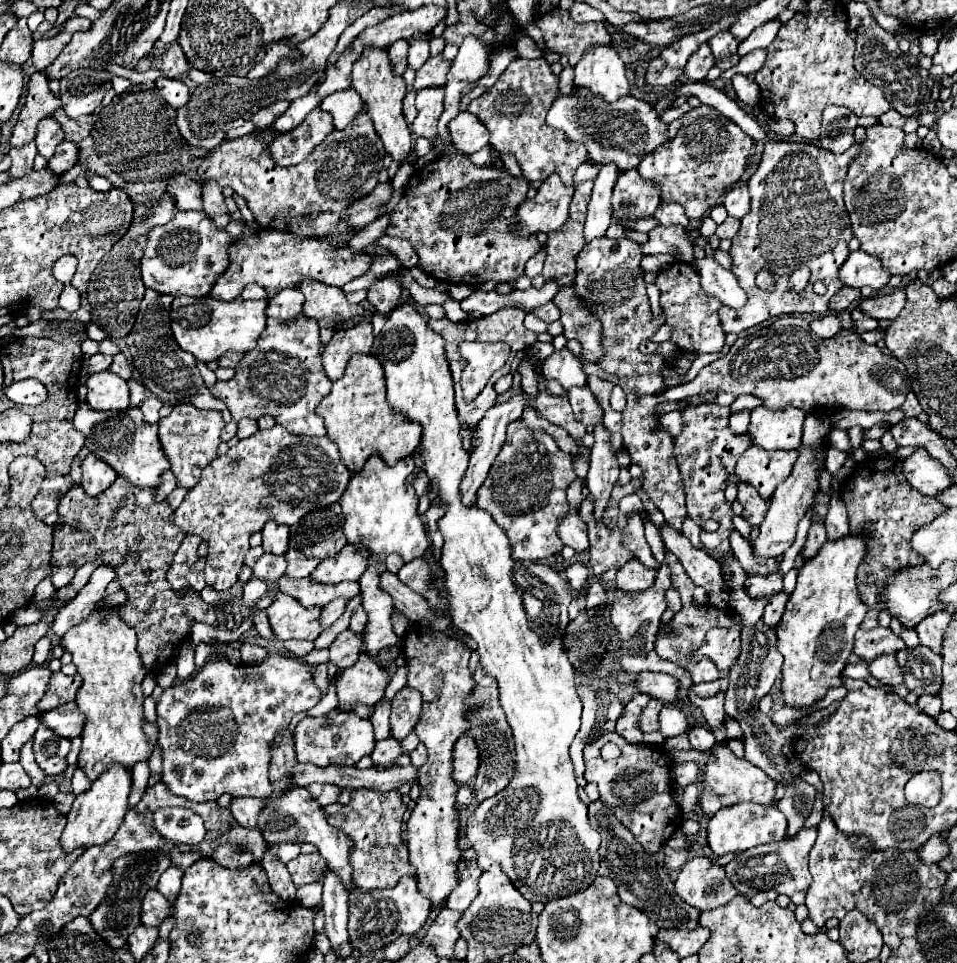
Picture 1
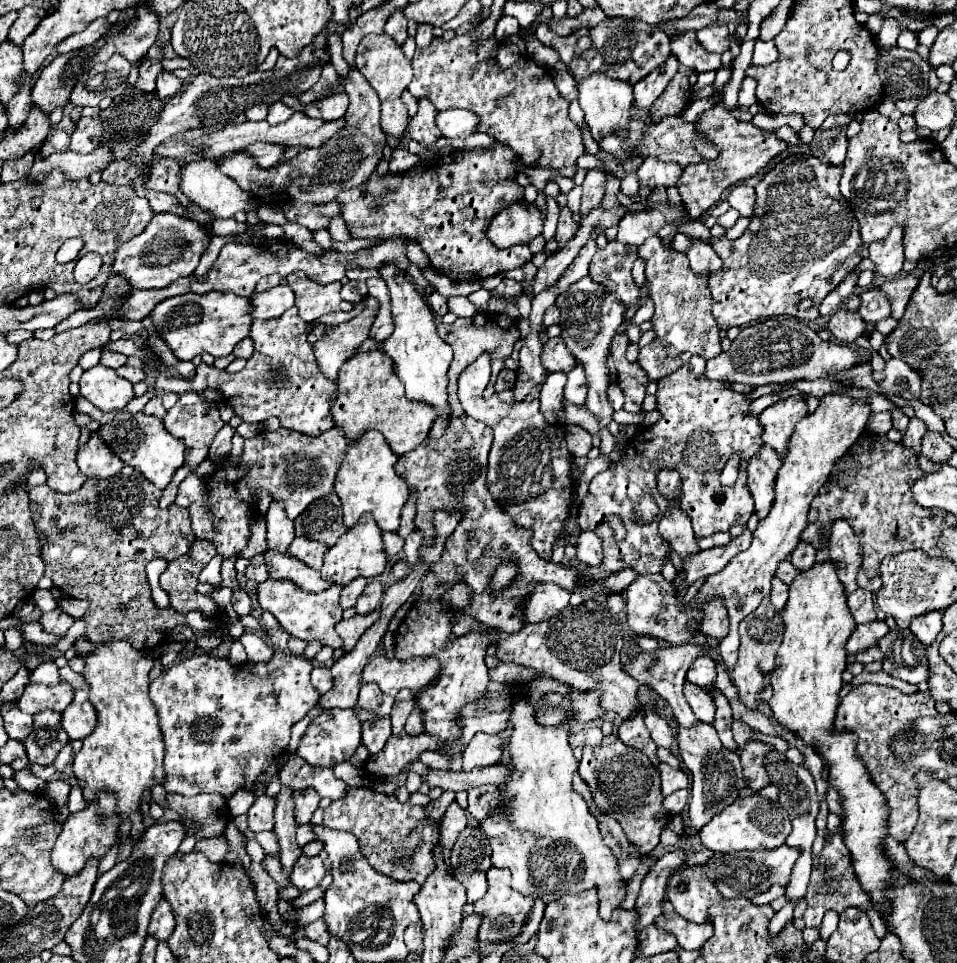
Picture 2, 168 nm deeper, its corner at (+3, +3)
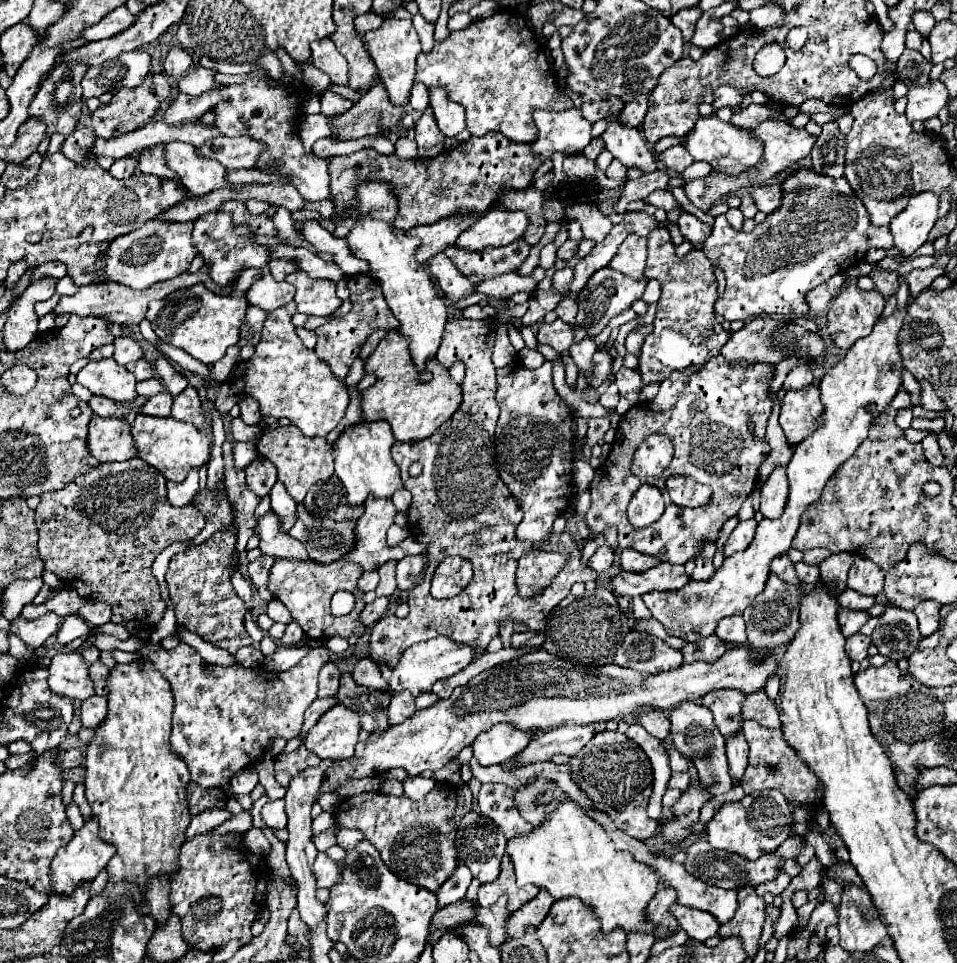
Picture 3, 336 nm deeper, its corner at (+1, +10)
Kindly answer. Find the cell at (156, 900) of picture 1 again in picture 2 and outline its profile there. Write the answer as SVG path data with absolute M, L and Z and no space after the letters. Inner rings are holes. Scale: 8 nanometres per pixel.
M162 898L160 900L160 906L156 906L156 910L152 912L152 918L150 918L150 926L148 926L148 934L154 936L156 940L162 940L166 942L170 938L170 934L174 932L174 916L172 916L172 910L168 906L168 902Z

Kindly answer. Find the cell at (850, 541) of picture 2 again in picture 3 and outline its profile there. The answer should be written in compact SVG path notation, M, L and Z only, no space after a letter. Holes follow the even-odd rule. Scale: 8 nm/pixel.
M854 557L854 563L848 571L848 587L864 593L864 595L878 595L884 585L884 573L882 569L864 557Z

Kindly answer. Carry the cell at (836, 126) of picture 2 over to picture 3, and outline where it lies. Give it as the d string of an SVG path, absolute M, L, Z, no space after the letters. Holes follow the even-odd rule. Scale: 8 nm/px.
M836 121L822 125L822 133L812 149L812 167L816 173L828 177L842 177L844 173L844 135Z

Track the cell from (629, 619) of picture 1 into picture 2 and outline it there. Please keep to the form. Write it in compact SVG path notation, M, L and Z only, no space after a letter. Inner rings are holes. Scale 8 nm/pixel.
M744 530L740 536L734 536L730 540L730 544L726 544L726 546L720 546L716 550L702 550L700 554L694 554L694 556L686 558L684 560L686 572L678 574L678 578L674 580L674 586L680 588L682 580L692 584L698 578L706 578L706 576L712 576L712 574L720 572L738 552L746 550L750 546L750 542L752 542L752 532Z

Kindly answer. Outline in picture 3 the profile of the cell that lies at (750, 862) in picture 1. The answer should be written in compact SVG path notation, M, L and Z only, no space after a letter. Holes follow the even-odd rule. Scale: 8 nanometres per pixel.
M698 841L688 849L688 857L684 863L686 871L696 875L698 879L722 887L722 889L742 889L746 885L750 887L758 887L760 883L766 883L770 879L774 879L780 871L788 873L790 877L796 877L800 873L800 867L796 863L796 859L786 859L780 857L776 851L774 855L760 855L758 861L750 861L750 859L742 859L742 855L732 855L728 851L720 851L720 849L710 849L708 841Z

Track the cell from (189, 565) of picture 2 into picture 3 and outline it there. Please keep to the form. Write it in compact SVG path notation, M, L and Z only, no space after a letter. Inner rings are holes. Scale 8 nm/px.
M232 525L232 529L218 531L202 545L174 555L166 571L168 593L174 601L178 623L188 631L198 633L204 641L230 651L232 655L244 645L252 645L252 639L244 629L246 605L230 585L230 569L238 565L238 559L234 561L234 545L236 527Z

